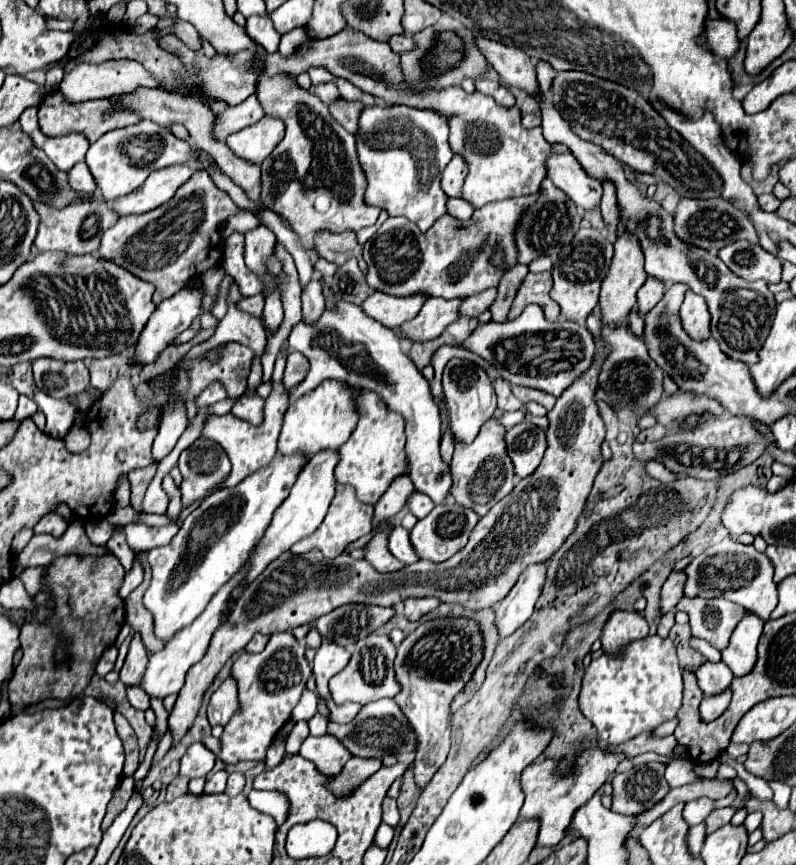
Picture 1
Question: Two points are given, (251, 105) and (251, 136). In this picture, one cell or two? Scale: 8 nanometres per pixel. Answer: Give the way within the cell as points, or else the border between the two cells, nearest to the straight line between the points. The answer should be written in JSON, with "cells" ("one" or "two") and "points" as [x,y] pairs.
{"cells":"two","points":[[225,142],[226,137],[229,137],[232,133],[250,127],[250,125],[258,123],[258,121],[261,121],[266,116]]}

